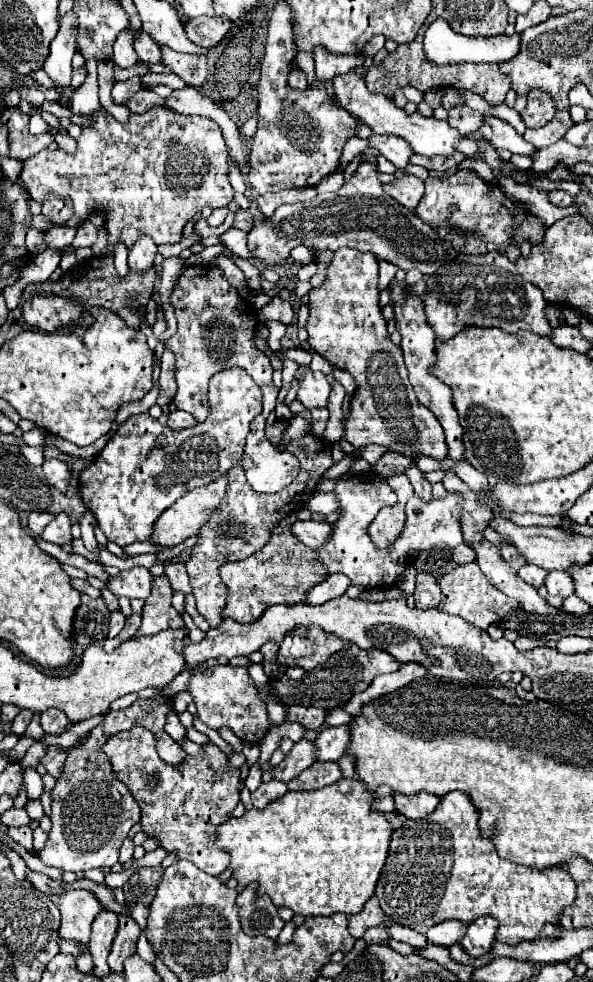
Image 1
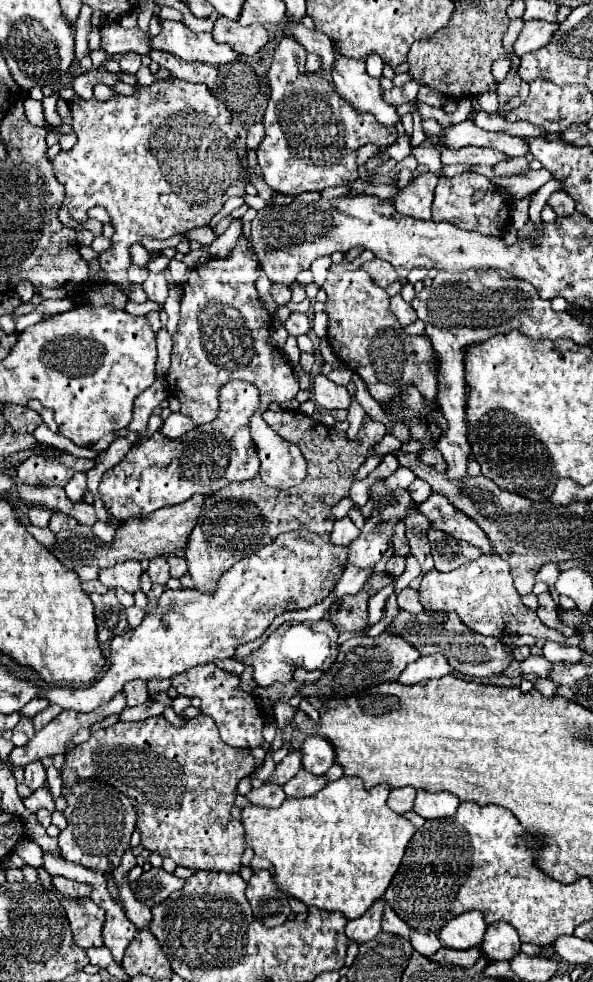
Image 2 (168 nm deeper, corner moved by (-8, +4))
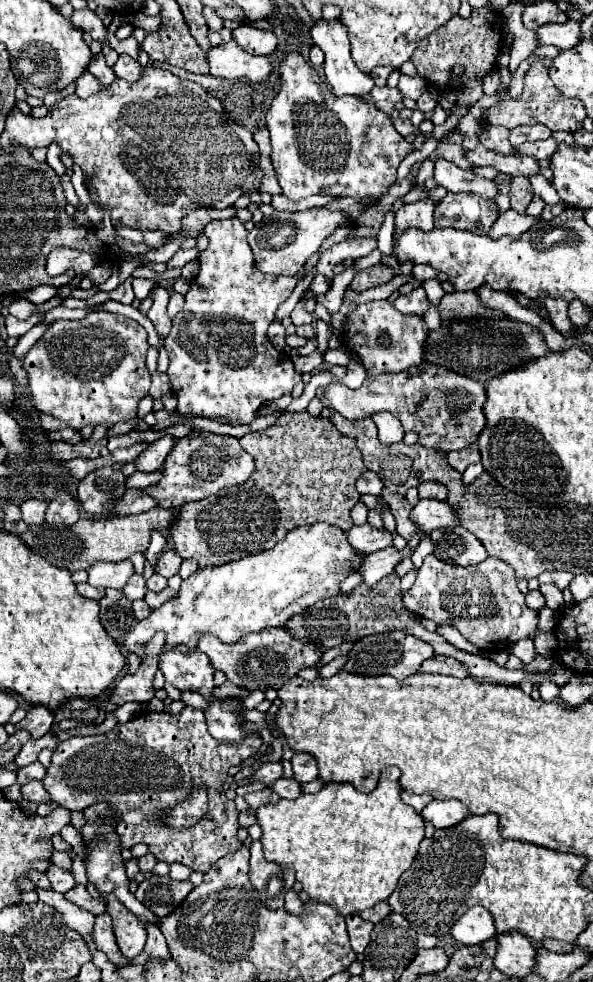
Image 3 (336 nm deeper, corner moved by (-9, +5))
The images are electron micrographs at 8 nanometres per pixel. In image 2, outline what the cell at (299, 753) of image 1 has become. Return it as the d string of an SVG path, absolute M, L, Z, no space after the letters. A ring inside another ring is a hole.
M292 751L288 753L274 769L272 777L268 779L268 783L276 783L276 785L284 785L288 783L298 771L302 769L302 753L300 751Z

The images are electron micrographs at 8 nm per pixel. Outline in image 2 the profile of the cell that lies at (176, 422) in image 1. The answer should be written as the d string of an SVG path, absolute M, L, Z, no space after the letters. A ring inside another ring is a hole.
M172 413L166 421L164 421L164 425L162 425L162 433L164 433L164 437L170 437L170 439L178 439L178 437L182 437L186 431L190 431L190 429L194 429L194 421L190 419L190 417L186 417L186 415L182 415L182 413Z

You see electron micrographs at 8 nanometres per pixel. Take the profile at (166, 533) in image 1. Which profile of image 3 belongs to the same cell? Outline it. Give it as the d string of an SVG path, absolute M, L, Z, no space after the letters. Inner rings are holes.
M153 508L143 514L135 516L123 516L123 518L81 518L73 526L29 526L25 534L19 538L37 554L41 554L45 560L59 568L67 568L69 572L75 570L89 570L95 562L107 560L107 562L121 562L131 558L135 552L145 552L149 546L149 536L153 530L161 532L165 538L169 538L171 524L175 524L175 508Z

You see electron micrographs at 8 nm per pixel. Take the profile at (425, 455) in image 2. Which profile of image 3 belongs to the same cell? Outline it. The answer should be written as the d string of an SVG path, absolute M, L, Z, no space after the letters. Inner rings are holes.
M471 444L471 446L463 448L463 450L449 452L449 454L447 454L447 462L449 462L457 472L465 472L467 466L471 466L471 464L475 464L475 462L479 462L479 460L481 460L481 456L479 456L477 444Z

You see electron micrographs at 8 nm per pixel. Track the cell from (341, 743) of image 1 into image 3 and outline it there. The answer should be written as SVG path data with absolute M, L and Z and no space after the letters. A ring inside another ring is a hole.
M297 752L291 758L293 764L293 776L299 782L311 782L319 776L319 766L317 766L317 758L311 756L309 752Z

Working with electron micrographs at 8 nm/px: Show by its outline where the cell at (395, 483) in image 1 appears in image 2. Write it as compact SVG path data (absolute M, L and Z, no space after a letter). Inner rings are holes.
M414 479L412 485L408 487L408 493L410 493L410 497L414 497L414 503L420 505L422 501L426 501L426 497L430 497L432 487L422 479Z

